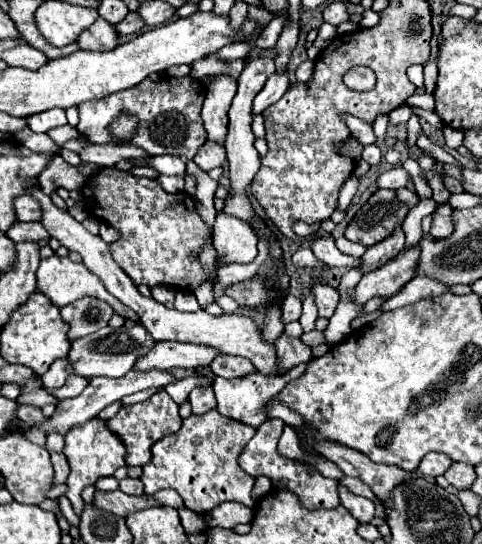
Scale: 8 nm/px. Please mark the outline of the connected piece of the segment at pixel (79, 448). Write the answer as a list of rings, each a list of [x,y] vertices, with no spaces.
[[[93,417],[91,421],[83,423],[81,427],[73,427],[69,431],[69,435],[65,435],[65,449],[63,453],[69,459],[71,465],[71,473],[67,477],[67,499],[73,505],[73,511],[77,515],[81,515],[85,503],[81,499],[81,491],[87,485],[93,485],[97,481],[97,477],[103,475],[113,475],[113,471],[117,467],[125,465],[125,443],[121,443],[121,439],[117,439],[117,435],[113,435],[113,431],[109,431],[109,427],[105,427],[105,421],[99,417]]]

